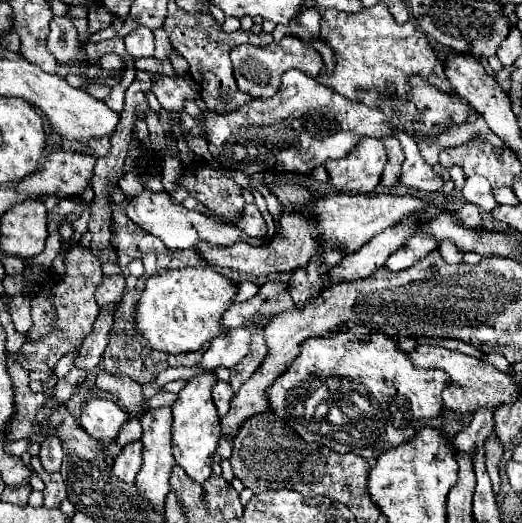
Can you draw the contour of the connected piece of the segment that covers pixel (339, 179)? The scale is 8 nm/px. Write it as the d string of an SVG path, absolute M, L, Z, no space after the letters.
M364 138L360 146L352 149L342 160L328 160L324 164L330 182L340 192L368 194L380 184L382 170L387 163L387 153L381 140Z

